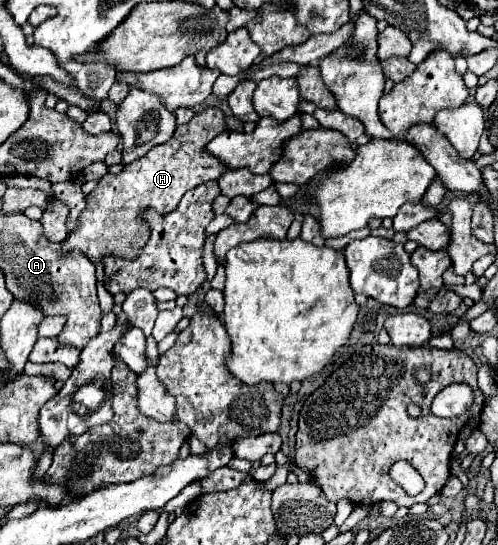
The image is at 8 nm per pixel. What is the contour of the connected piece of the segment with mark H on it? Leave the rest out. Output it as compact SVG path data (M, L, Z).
M208 108L206 112L196 114L188 124L178 126L166 144L154 146L154 150L140 160L126 164L120 174L106 174L86 196L86 210L78 220L78 228L62 242L62 254L80 250L92 264L102 264L106 256L134 260L150 240L150 226L142 216L144 212L156 210L160 216L174 212L188 190L194 190L208 180L218 180L226 170L218 158L202 154L202 146L222 130L226 130L222 112Z

